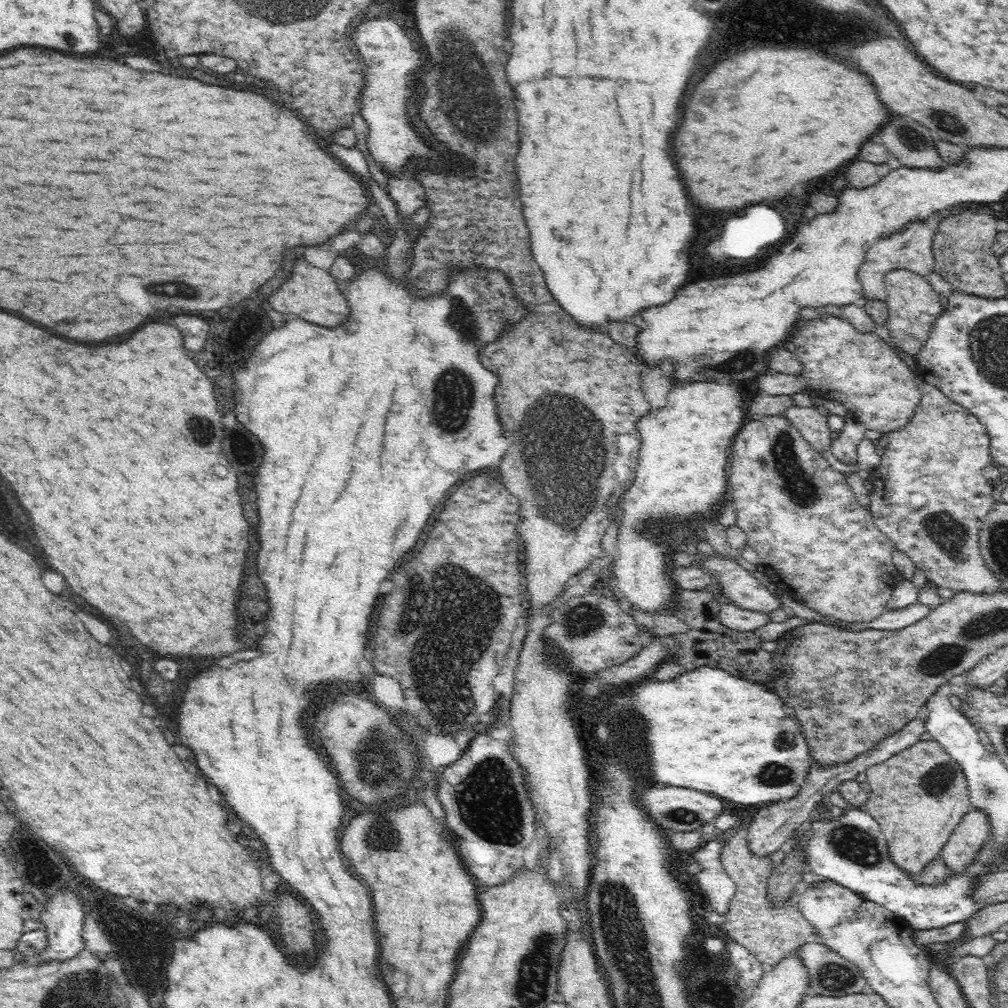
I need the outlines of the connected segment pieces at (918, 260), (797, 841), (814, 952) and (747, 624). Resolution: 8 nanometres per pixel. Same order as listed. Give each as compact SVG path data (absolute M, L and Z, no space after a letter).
M954 206L951 210L942 210L940 213L926 218L924 222L912 222L908 227L905 227L904 230L898 231L897 234L886 236L874 242L872 248L868 250L866 258L861 264L860 271L858 272L858 279L864 289L863 300L885 299L884 280L886 275L892 270L904 268L910 270L912 273L920 274L925 277L930 274L930 272L933 271L935 263L931 250L935 230L944 218L949 214L958 214L960 210L988 210L988 206Z
M850 805L848 810L834 821L817 820L791 834L793 848L804 851L805 861L815 873L815 879L837 882L872 902L884 905L915 930L944 928L948 924L965 922L979 911L980 906L971 898L976 880L970 874L954 876L948 884L942 882L932 887L917 883L907 871L900 870L892 862L886 837L876 819L863 807Z
M806 943L794 955L809 970L809 986L818 996L872 992L861 970L823 943Z
M724 601L719 606L718 617L720 625L739 632L756 631L770 622L769 616L764 614L764 612L740 609L734 601L727 603Z

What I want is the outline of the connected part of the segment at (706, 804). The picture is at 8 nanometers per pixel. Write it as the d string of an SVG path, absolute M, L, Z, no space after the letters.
M646 788L640 794L640 804L648 814L654 818L656 824L670 828L674 831L695 831L697 828L706 828L712 823L712 819L724 812L724 802L718 798L712 798L708 794L700 794L690 788Z

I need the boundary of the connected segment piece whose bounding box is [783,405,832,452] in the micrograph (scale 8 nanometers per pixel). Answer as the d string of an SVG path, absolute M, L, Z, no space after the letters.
M793 405L783 411L785 418L792 422L793 428L802 433L804 440L808 441L814 450L829 450L832 444L832 431L829 429L827 418L820 415L817 409Z

